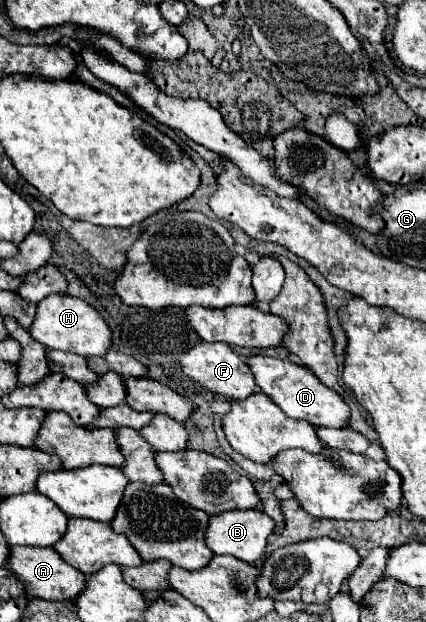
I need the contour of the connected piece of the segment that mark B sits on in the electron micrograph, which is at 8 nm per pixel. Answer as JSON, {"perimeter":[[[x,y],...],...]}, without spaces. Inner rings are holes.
{"perimeter":[[[247,509],[247,511],[225,511],[211,517],[211,527],[207,527],[207,545],[217,555],[233,555],[245,563],[257,563],[263,559],[267,549],[267,537],[273,533],[275,521],[269,519],[263,511]]]}

